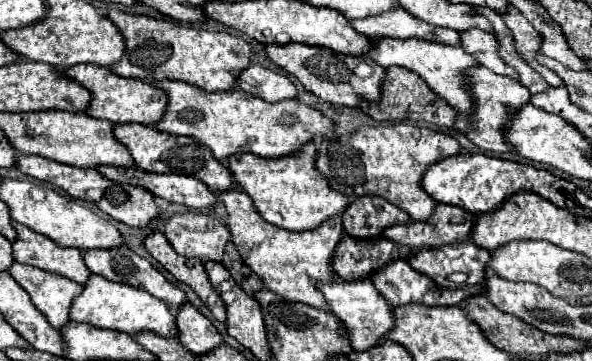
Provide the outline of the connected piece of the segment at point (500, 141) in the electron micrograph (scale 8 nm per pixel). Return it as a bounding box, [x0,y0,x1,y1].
[455,67,531,153]

